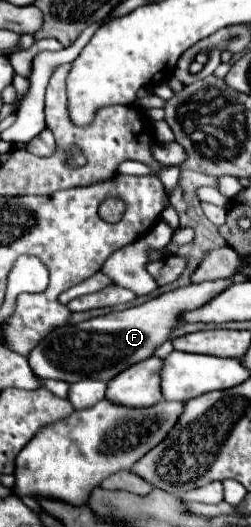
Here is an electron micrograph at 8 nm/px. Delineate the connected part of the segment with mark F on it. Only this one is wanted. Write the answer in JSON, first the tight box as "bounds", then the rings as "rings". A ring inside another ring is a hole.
{"bounds":[28,279,230,383],"rings":[[[228,279],[204,281],[198,285],[180,287],[168,293],[162,293],[142,305],[128,307],[124,311],[110,311],[102,317],[92,317],[78,325],[68,325],[54,329],[48,333],[28,355],[30,369],[38,377],[60,379],[66,383],[76,383],[82,379],[100,379],[110,381],[114,375],[124,371],[126,367],[148,359],[152,351],[168,339],[170,331],[180,323],[178,317],[186,309],[202,307],[210,297],[218,295],[230,285]]]}

